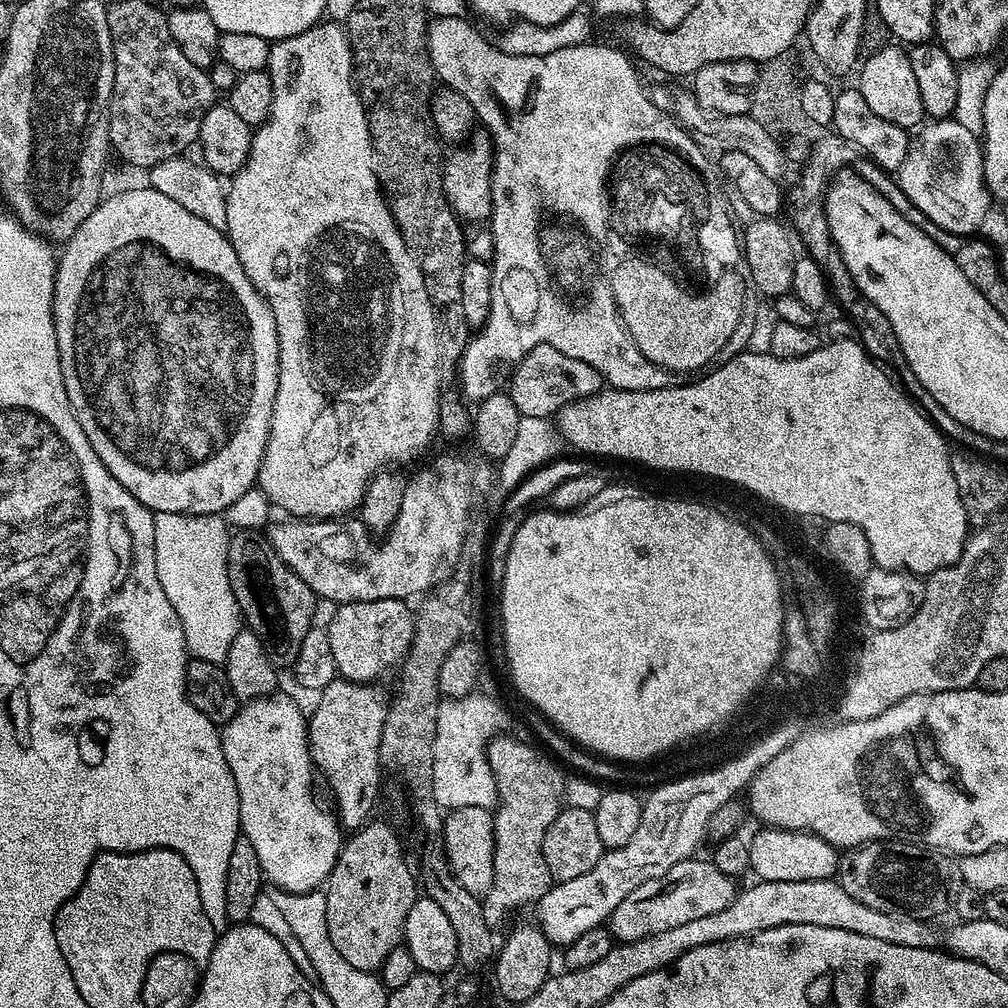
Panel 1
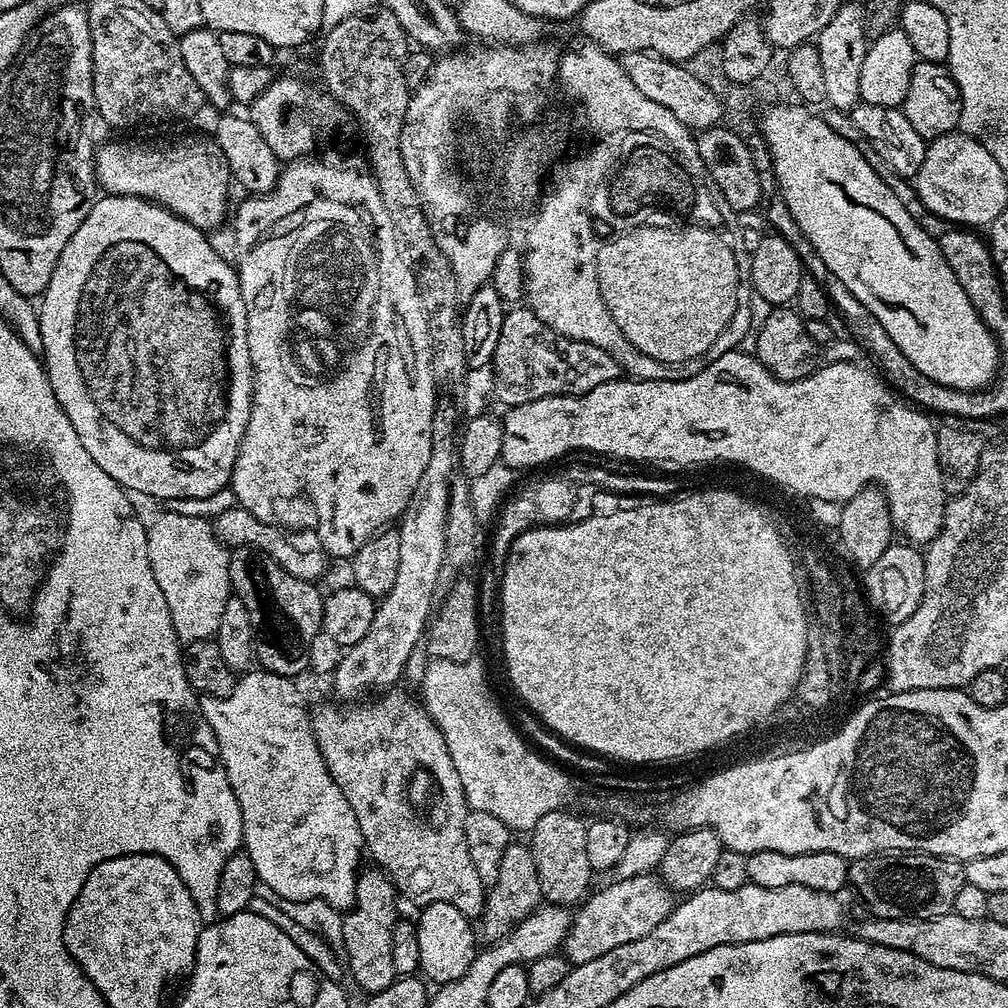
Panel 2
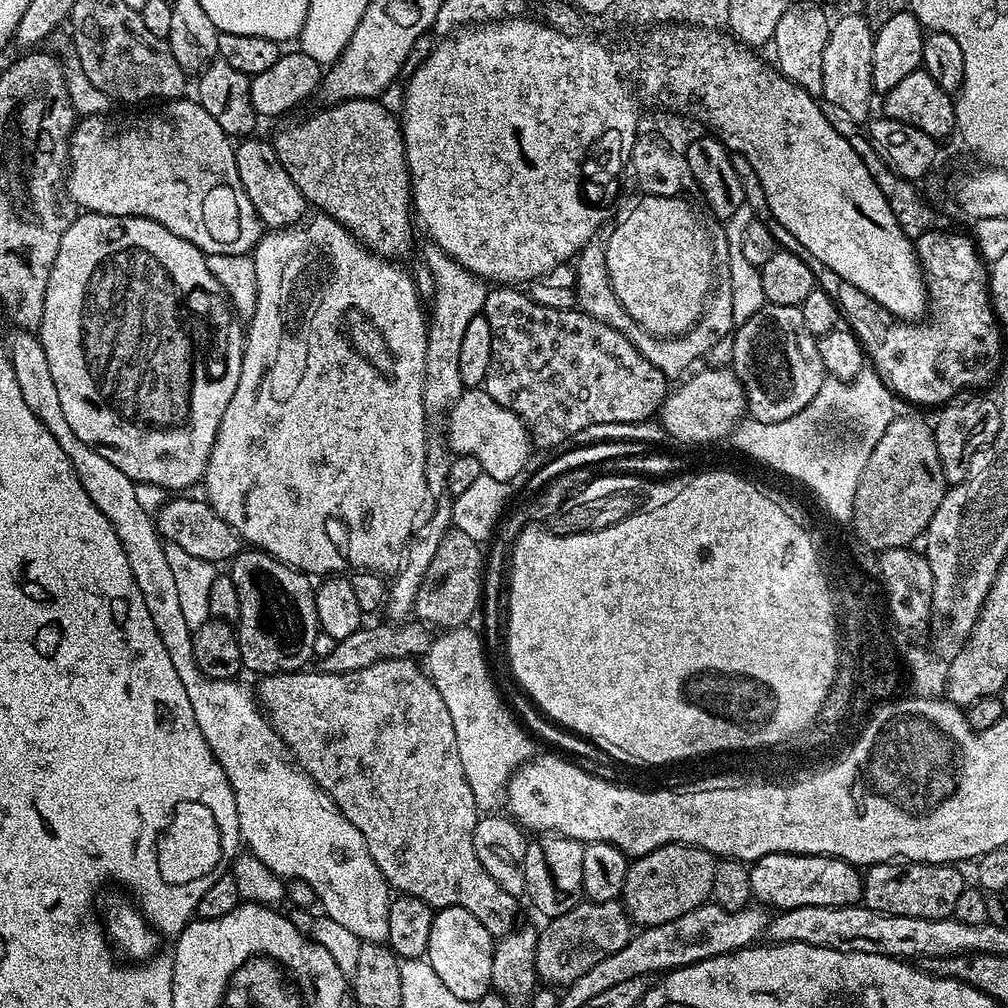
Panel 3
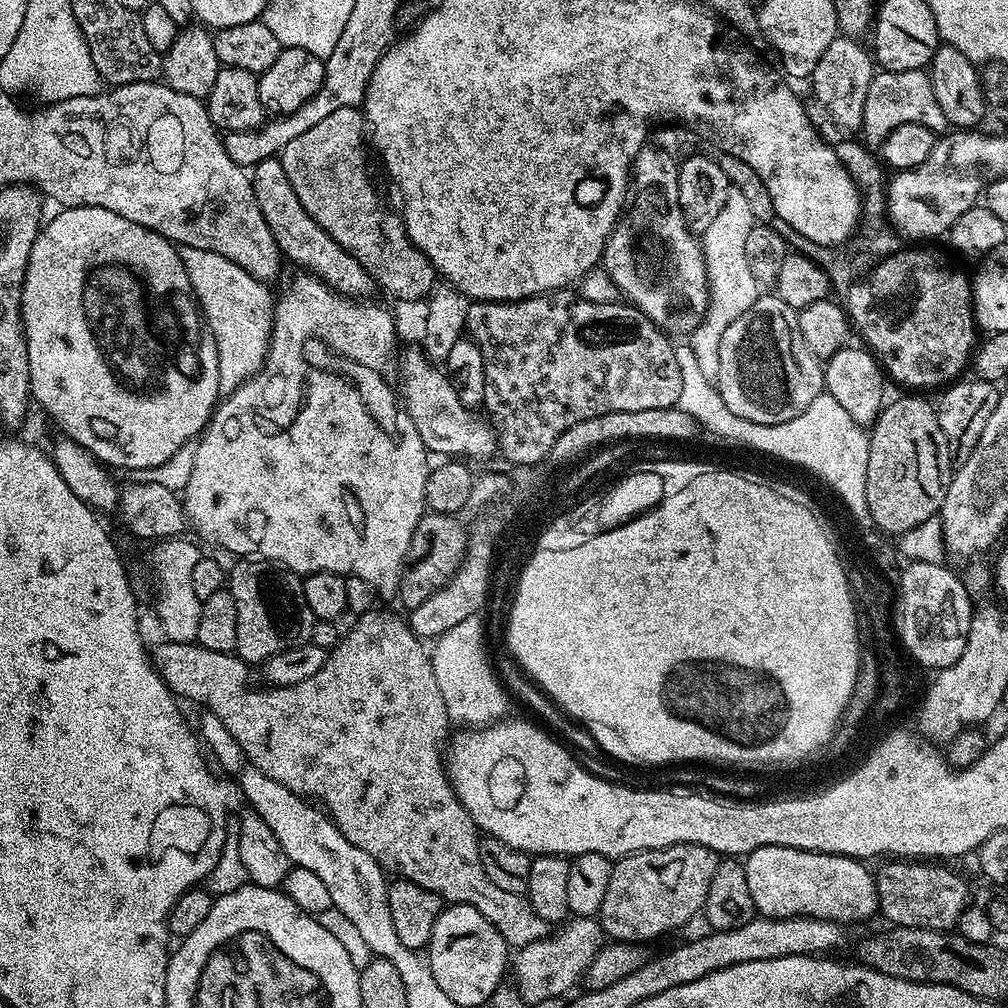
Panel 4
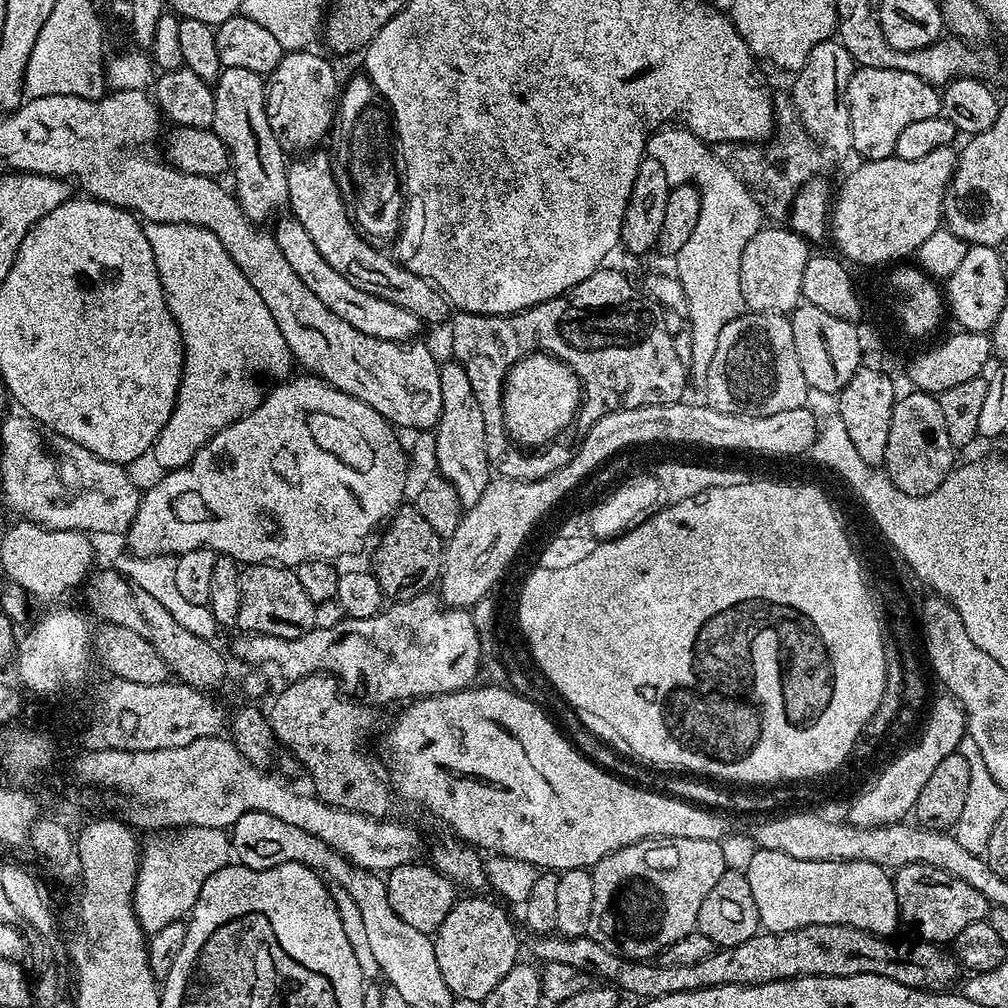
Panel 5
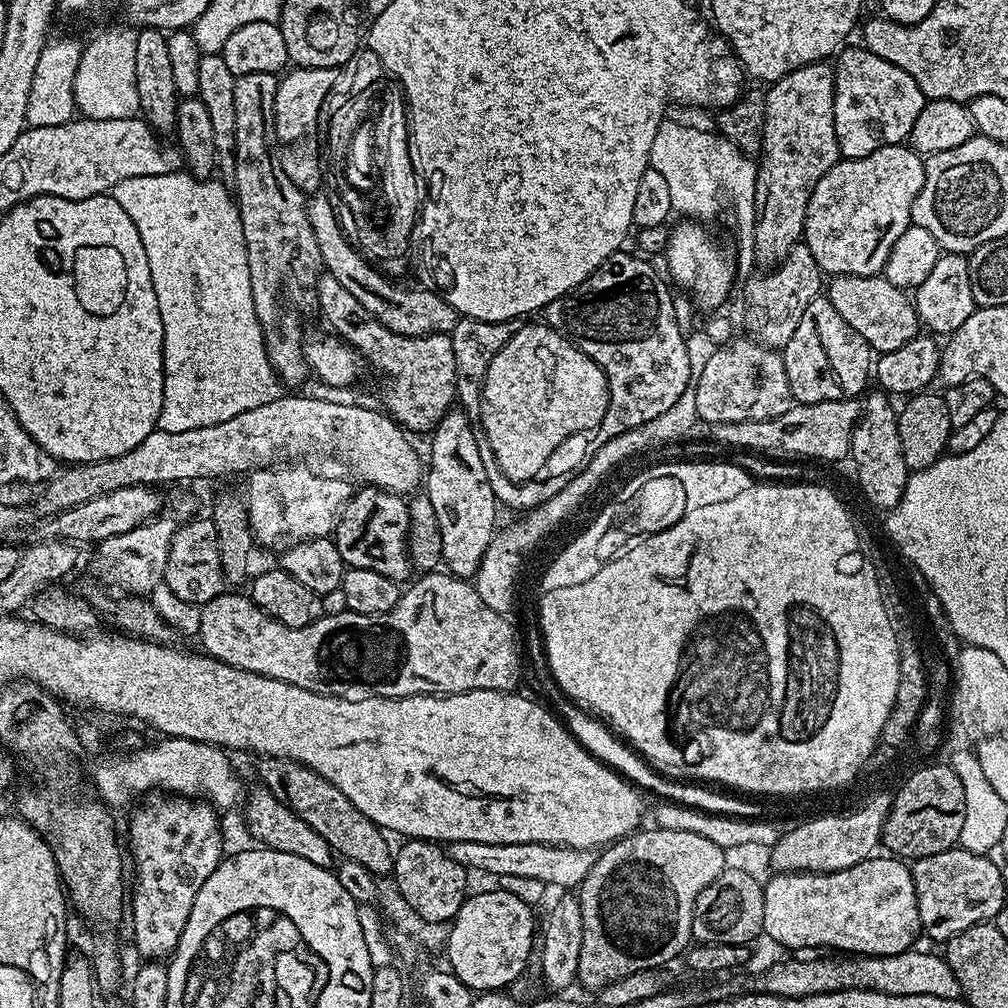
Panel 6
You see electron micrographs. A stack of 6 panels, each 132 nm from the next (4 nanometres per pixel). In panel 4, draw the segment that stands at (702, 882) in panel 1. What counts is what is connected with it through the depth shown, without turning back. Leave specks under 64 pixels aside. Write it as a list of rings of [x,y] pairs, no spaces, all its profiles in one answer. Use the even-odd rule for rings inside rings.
[[[578,916],[561,923],[546,939],[530,942],[530,946],[519,949],[514,956],[514,986],[525,1005],[534,1006],[538,1002],[546,1002],[546,998],[555,996],[567,997],[567,992],[575,984],[581,983],[584,972],[605,943],[606,937],[599,919]]]

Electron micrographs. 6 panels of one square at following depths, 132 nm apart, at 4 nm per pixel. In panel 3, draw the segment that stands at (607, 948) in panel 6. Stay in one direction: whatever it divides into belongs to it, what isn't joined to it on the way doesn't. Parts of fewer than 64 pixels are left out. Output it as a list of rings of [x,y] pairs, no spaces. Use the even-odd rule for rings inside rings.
[[[667,844],[650,854],[635,857],[629,863],[622,893],[629,920],[636,926],[658,926],[705,903],[712,895],[717,863],[717,857],[695,844]]]

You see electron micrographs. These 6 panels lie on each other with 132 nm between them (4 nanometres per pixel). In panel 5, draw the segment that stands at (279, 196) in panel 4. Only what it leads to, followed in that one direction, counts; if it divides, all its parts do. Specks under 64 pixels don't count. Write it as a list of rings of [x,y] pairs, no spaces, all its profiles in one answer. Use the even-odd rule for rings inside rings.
[[[294,218],[280,220],[274,227],[274,235],[278,246],[286,254],[286,262],[294,266],[294,274],[310,286],[310,290],[321,300],[322,306],[334,310],[338,318],[346,318],[354,330],[362,330],[362,334],[370,334],[374,338],[383,340],[399,340],[401,342],[412,342],[417,339],[416,336],[422,329],[422,321],[410,310],[402,310],[402,306],[394,306],[394,302],[386,302],[386,298],[378,298],[374,294],[366,294],[366,290],[358,290],[354,282],[350,282],[322,254],[318,254],[318,246],[314,246],[310,234],[306,234],[306,226]]]

